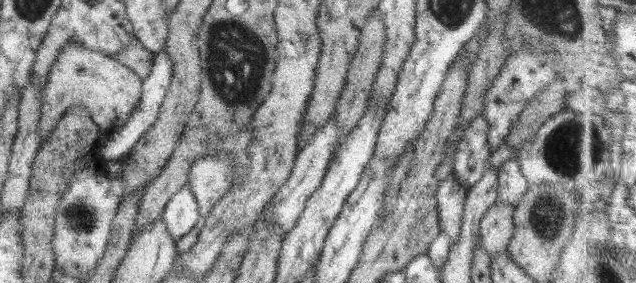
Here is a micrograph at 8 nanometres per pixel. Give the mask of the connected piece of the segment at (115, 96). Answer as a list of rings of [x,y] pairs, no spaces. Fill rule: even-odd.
[[[67,43],[51,65],[40,97],[42,105],[38,131],[41,145],[69,107],[87,110],[93,122],[102,128],[101,132],[109,135],[117,132],[132,116],[141,97],[142,80],[130,68],[113,57],[83,47],[81,43]]]

